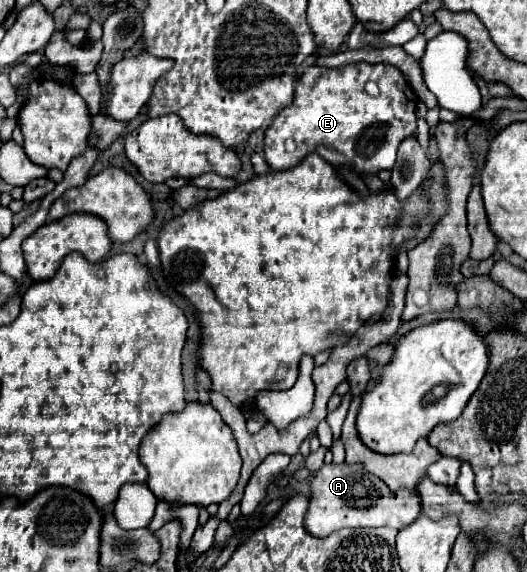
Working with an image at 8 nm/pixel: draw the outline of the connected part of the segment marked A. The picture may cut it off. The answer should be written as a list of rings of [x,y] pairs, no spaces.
[[[322,465],[310,481],[310,505],[304,517],[304,525],[314,537],[326,537],[342,527],[392,527],[402,529],[420,515],[420,497],[416,491],[398,489],[390,491],[388,485],[366,473],[362,465]]]

